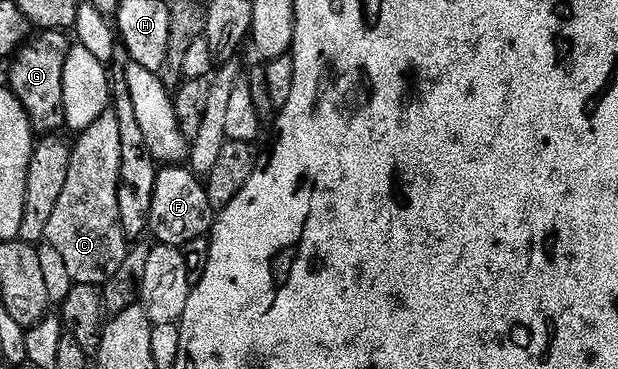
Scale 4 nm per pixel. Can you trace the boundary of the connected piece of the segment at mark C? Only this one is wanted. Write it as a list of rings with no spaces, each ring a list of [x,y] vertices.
[[[116,111],[103,112],[76,139],[70,172],[66,172],[66,189],[50,215],[50,224],[46,224],[46,242],[62,256],[75,285],[103,287],[118,272],[130,249],[118,212],[122,135],[118,133]]]

